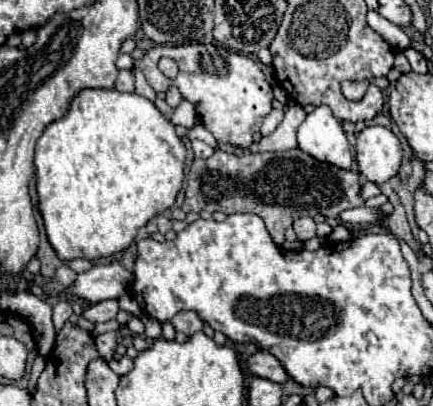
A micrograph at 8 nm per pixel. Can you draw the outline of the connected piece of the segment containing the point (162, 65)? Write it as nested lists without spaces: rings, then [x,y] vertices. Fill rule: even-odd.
[[[162,58],[158,62],[159,69],[169,78],[175,79],[178,75],[178,66],[176,62],[170,58]]]

